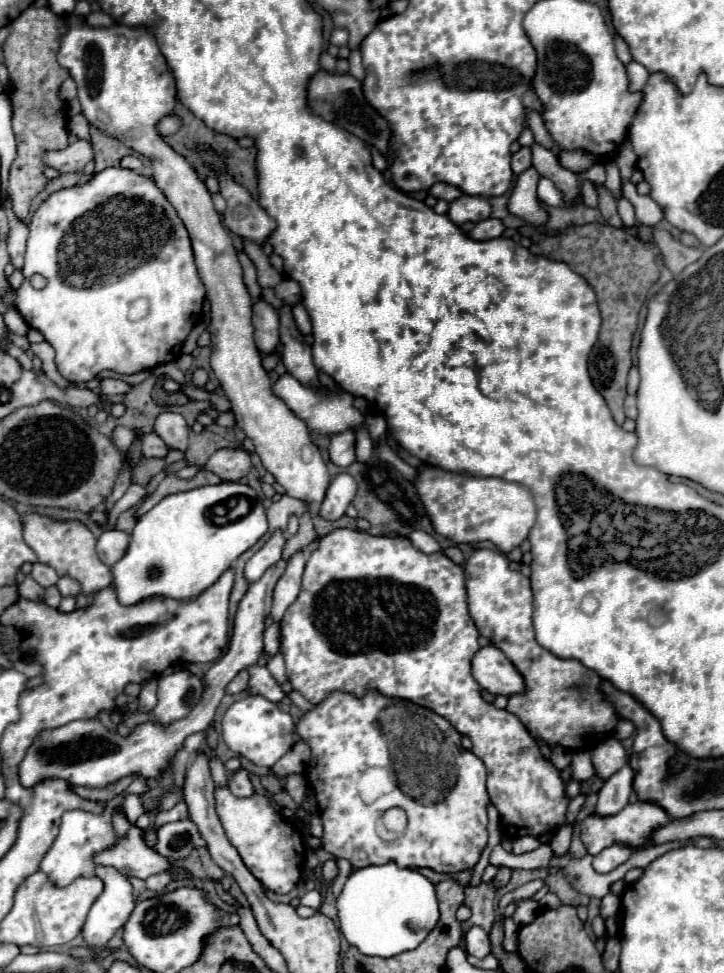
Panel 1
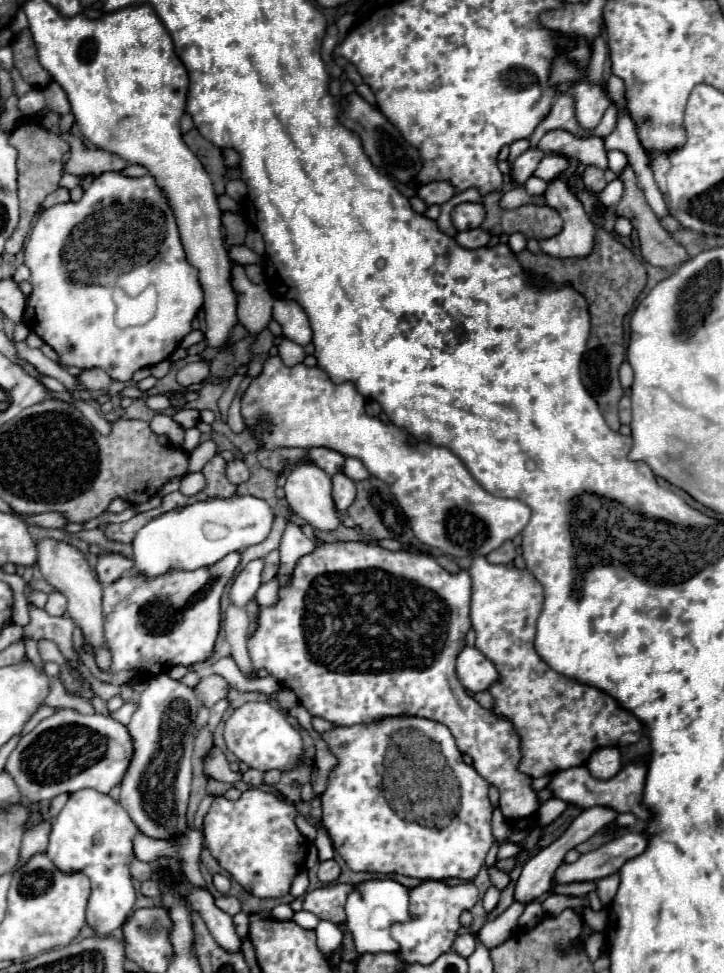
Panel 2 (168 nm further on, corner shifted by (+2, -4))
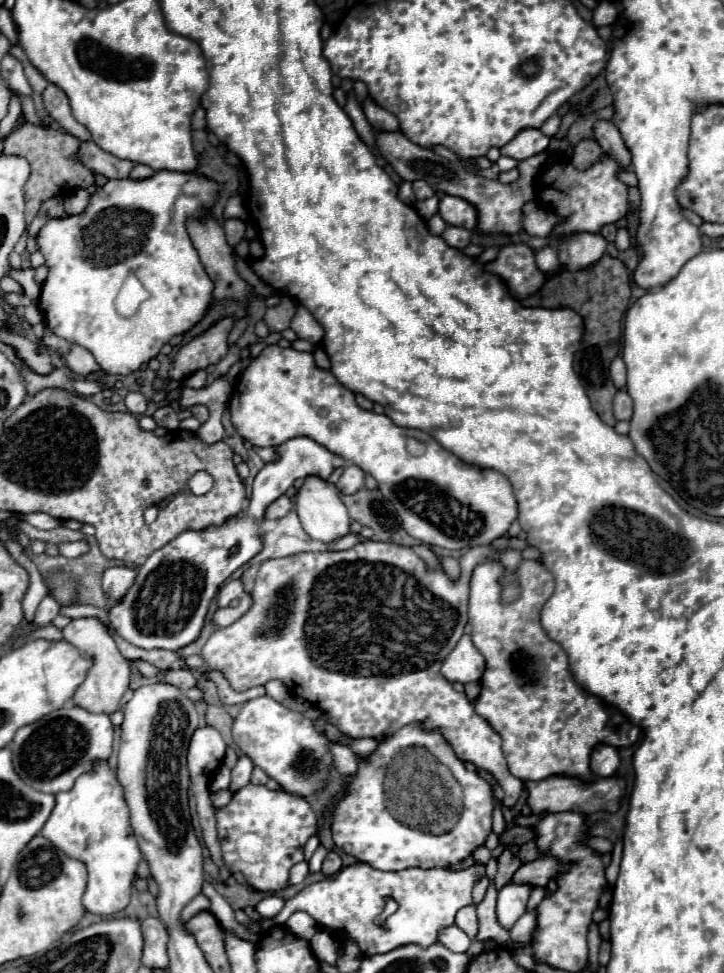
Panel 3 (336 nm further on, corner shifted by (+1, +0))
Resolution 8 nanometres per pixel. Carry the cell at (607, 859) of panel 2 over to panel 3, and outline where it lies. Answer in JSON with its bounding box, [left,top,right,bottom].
[509,856,567,886]

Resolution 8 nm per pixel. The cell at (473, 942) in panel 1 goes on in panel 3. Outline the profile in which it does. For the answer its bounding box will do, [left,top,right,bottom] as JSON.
[437,926,471,952]

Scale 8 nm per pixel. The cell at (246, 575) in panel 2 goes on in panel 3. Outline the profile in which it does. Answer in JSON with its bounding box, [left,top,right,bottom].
[217,580,243,608]

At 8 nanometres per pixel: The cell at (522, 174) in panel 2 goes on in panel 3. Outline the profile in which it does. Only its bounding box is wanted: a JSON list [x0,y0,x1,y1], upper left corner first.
[499,128,549,160]

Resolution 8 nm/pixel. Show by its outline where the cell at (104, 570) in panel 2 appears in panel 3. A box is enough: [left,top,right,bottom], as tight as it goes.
[103,566,135,602]

